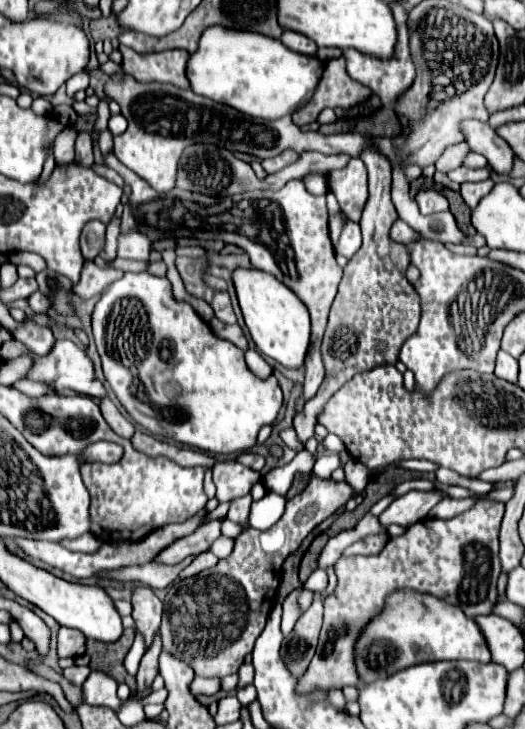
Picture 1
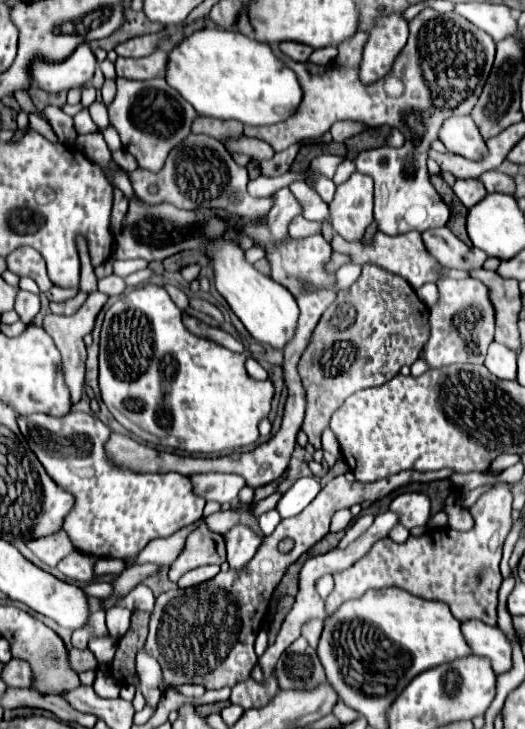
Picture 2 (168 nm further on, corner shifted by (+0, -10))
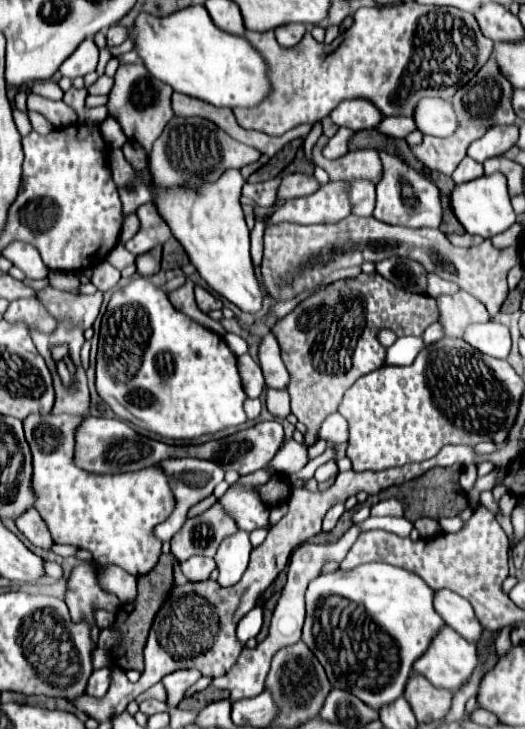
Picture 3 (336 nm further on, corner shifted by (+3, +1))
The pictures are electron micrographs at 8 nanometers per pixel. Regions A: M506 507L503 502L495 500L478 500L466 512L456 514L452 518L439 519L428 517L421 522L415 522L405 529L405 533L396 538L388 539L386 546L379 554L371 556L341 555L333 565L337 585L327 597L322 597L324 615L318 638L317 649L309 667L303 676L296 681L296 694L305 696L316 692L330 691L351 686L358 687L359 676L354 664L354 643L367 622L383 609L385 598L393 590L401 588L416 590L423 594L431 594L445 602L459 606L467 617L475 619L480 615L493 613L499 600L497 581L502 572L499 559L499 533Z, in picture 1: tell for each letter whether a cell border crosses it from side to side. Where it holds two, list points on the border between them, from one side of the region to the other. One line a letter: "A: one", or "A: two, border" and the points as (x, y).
A: one

